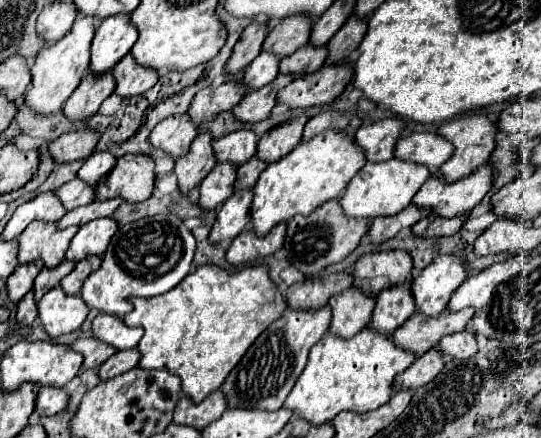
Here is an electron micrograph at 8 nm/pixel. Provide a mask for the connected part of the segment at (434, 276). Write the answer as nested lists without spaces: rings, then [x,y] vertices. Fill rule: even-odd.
[[[437,255],[437,259],[413,277],[413,301],[419,313],[437,315],[445,309],[451,293],[467,279],[467,269],[461,259],[451,255]]]

